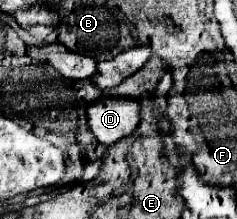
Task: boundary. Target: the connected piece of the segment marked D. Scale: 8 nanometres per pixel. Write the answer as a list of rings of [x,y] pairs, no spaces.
[[[102,95],[88,105],[88,125],[102,145],[116,145],[140,125],[142,105],[132,97]]]

